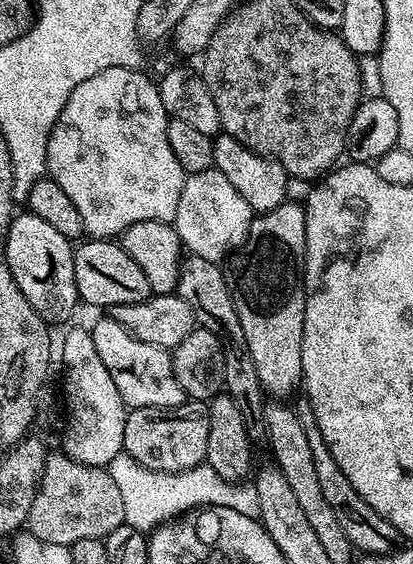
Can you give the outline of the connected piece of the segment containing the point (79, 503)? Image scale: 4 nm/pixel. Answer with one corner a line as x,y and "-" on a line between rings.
63,452
47,457
25,523
27,533
45,543
70,547
78,540
105,540
125,522
124,496
122,490
116,488
109,469
77,463

